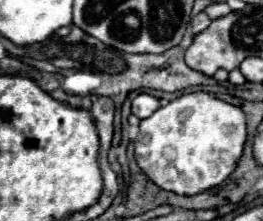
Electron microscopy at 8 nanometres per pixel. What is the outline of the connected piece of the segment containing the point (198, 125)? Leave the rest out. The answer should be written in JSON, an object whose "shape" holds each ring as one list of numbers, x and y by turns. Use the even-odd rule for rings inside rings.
{"shape":[[188,93,170,101,166,107,160,107,152,117,144,119,140,123,140,133,134,145,136,145,136,161,152,183,176,195,198,195,206,189,220,185,236,169,244,141,246,141,246,119,240,107,224,103,208,93]]}

